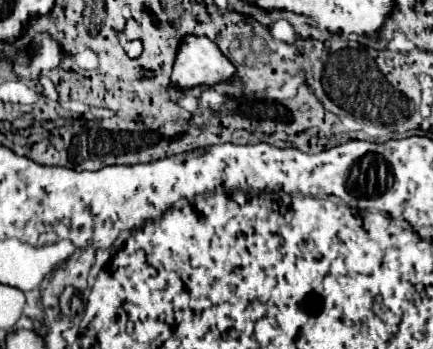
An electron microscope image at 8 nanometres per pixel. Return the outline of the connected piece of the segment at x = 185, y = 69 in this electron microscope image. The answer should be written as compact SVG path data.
M196 35L184 37L184 41L178 49L174 71L172 71L172 83L180 91L192 89L192 87L198 87L198 85L212 87L216 83L228 83L228 81L234 79L234 75L236 75L236 67L220 53L216 43L212 43L208 37L196 37Z

